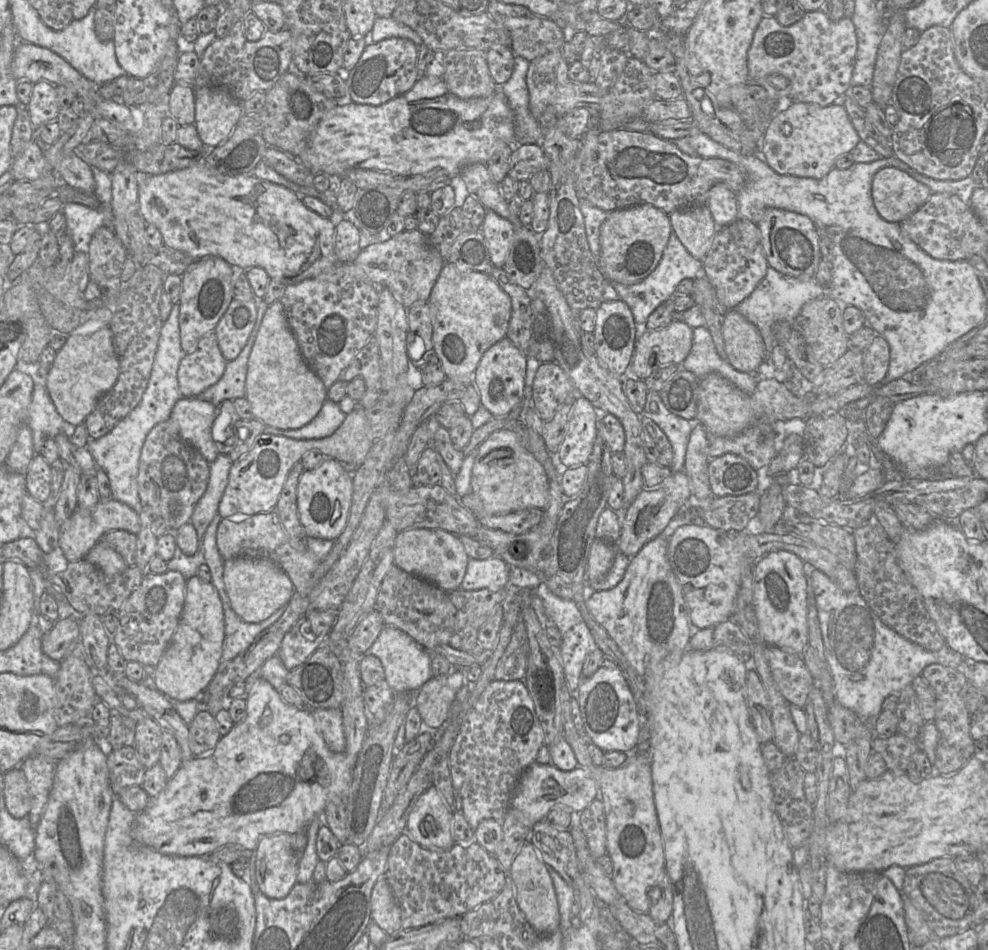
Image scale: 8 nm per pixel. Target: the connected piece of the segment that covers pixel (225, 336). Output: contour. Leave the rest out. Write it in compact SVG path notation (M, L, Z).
M233 299L215 327L220 351L227 362L245 347L257 319L256 300Z

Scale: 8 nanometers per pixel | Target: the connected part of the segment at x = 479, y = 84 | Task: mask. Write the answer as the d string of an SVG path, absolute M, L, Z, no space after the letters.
M453 49L445 52L443 80L460 99L483 98L497 91L489 72L486 51Z

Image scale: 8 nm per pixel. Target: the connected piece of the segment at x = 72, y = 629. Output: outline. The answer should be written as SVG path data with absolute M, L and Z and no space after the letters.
M79 618L58 619L52 629L43 634L42 650L51 659L62 661L79 641Z

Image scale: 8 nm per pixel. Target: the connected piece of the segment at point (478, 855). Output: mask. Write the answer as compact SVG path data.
M404 832L391 845L387 859L385 878L401 909L401 928L416 929L444 918L461 917L481 904L494 899L504 888L506 872L496 857L488 853L477 842L467 847L455 843L445 851L435 851L421 847Z

